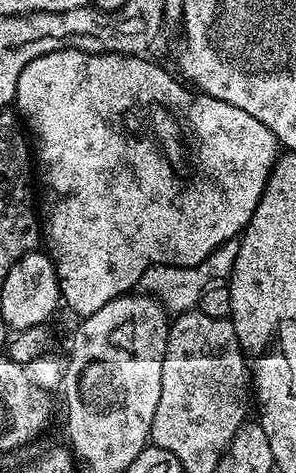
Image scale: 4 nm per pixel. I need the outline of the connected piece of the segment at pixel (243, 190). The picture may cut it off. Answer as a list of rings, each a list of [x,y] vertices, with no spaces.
[[[81,47],[57,49],[48,55],[32,59],[32,63],[28,63],[24,71],[20,71],[20,79],[16,83],[16,109],[32,138],[36,177],[37,180],[38,177],[42,180],[40,229],[44,234],[44,245],[54,262],[58,292],[65,308],[67,305],[72,312],[79,313],[78,317],[82,319],[92,316],[110,300],[129,294],[152,266],[192,267],[207,259],[226,240],[237,238],[252,219],[264,195],[264,187],[274,169],[274,162],[280,156],[276,135],[272,135],[272,131],[268,131],[268,127],[264,127],[260,119],[252,119],[248,111],[240,111],[240,107],[232,107],[232,103],[224,103],[220,99],[209,97],[207,93],[199,93],[187,87],[177,76],[174,78],[168,70],[161,69],[156,62],[145,61],[146,59],[142,55],[88,53]]]

